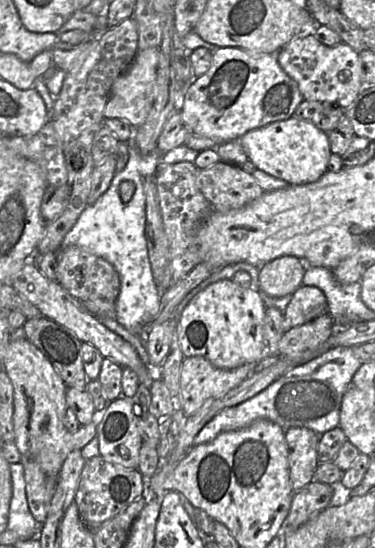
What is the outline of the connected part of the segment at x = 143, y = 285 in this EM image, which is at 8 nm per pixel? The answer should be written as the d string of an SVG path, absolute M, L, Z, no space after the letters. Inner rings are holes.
M135 133L127 140L130 158L125 168L115 173L109 189L92 205L88 205L76 224L66 234L61 248L79 246L111 263L120 276L121 289L116 305L116 320L129 332L141 336L144 325L159 309L161 294L155 283L148 255L146 228L146 180L155 180L159 162L175 164L194 162L199 154L186 145L176 147L161 157L158 147L148 155L142 155L135 141ZM124 181L135 184L136 190L130 201L124 203L120 196L120 185Z

